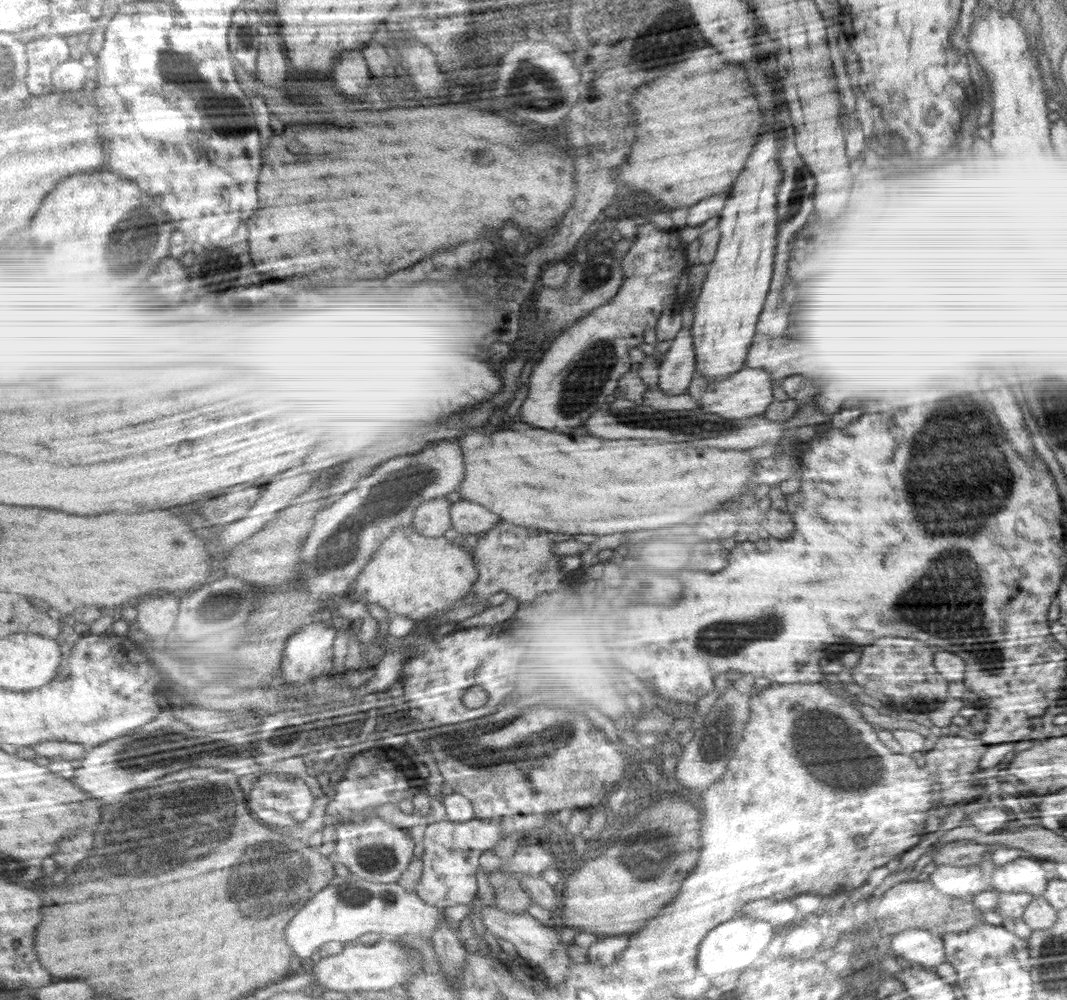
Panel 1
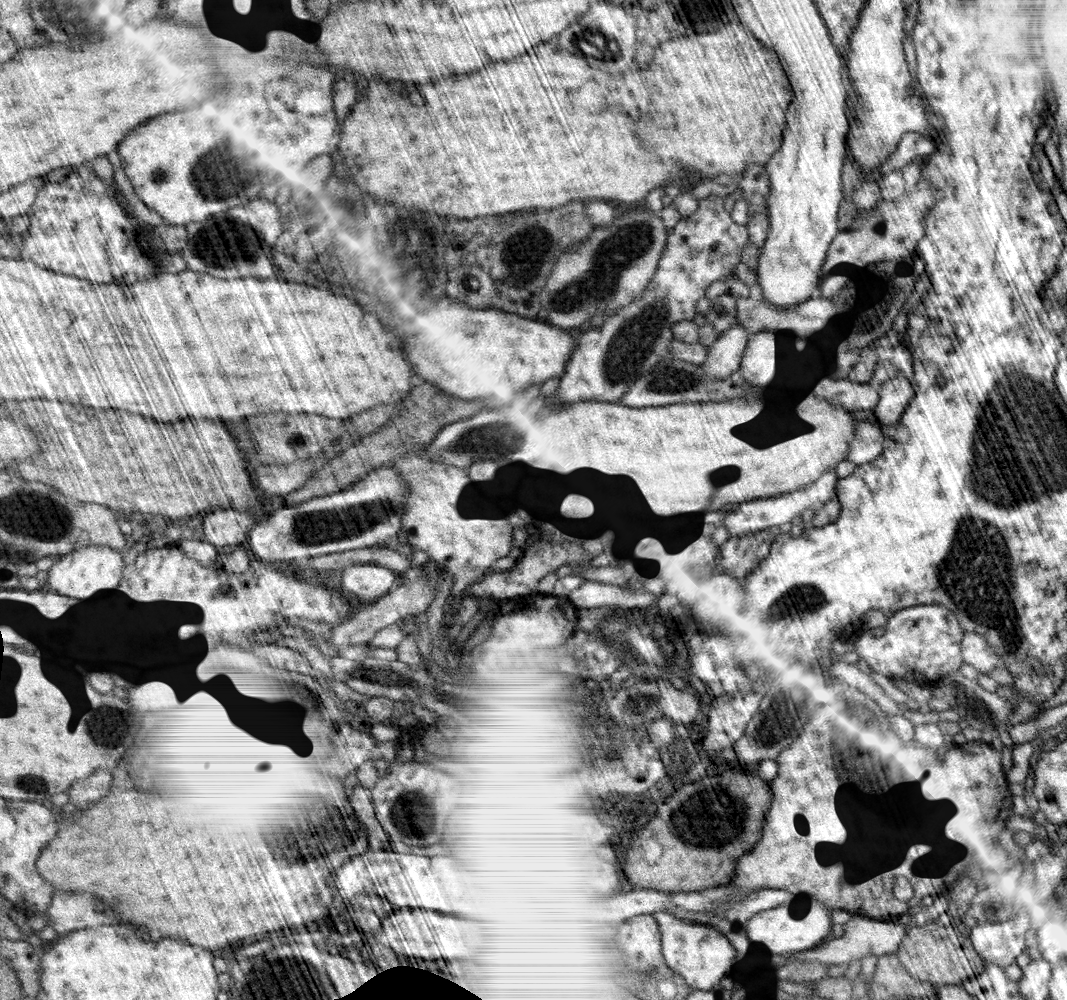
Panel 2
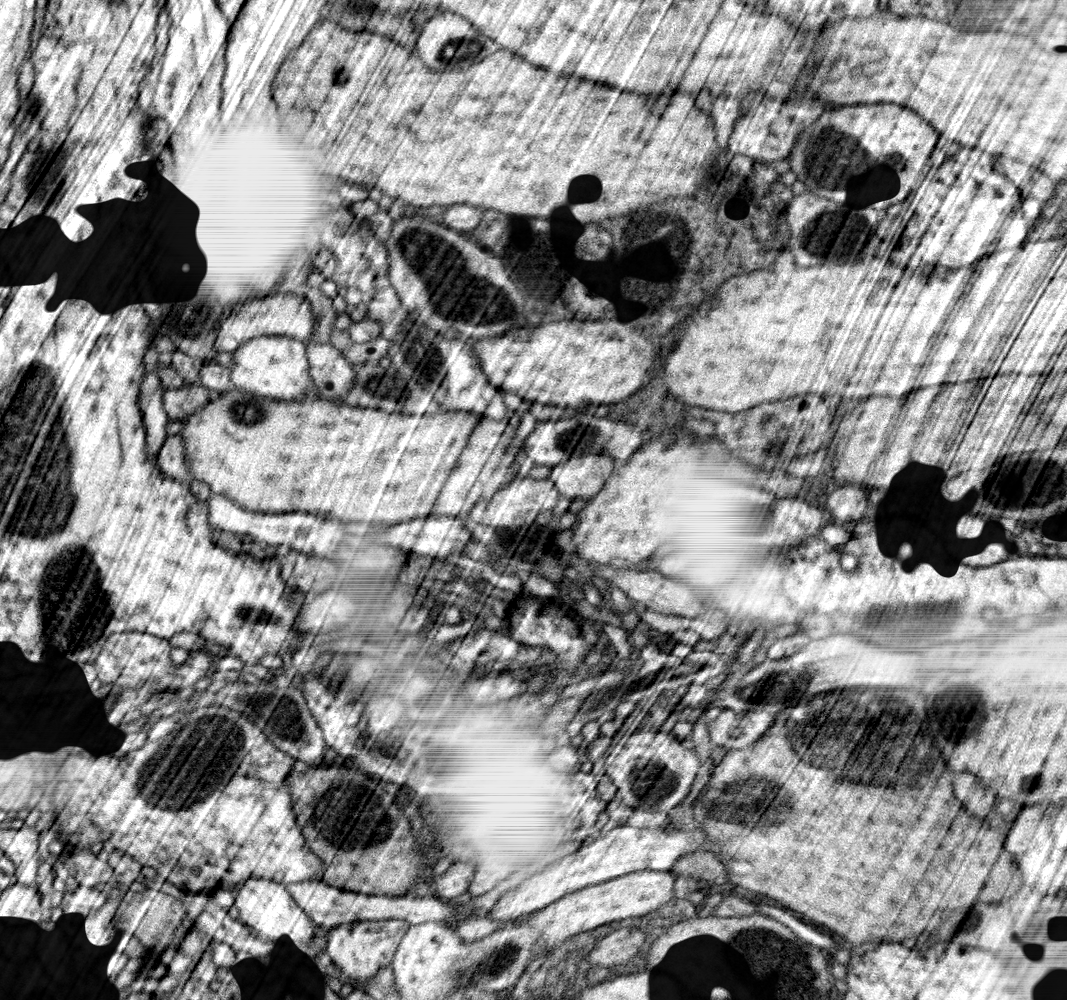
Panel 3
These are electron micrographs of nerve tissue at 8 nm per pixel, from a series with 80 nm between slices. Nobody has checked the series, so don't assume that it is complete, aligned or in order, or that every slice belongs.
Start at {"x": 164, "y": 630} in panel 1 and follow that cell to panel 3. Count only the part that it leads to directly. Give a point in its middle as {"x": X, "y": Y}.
{"x": 848, "y": 504}

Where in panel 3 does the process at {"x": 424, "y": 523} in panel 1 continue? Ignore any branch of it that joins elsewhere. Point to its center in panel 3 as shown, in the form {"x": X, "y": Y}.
{"x": 580, "y": 477}

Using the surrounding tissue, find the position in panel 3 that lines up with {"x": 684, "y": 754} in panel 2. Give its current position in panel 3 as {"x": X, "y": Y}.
{"x": 384, "y": 758}

